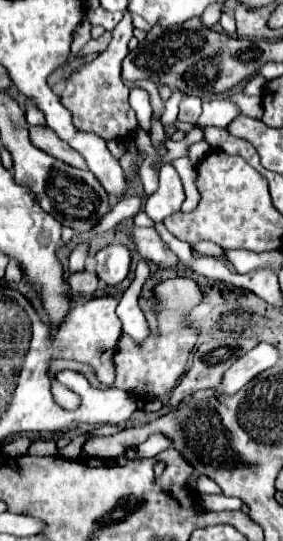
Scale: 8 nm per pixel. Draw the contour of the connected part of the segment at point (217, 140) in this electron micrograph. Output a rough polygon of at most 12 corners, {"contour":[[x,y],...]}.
{"contour":[[204,128],[204,140],[218,150],[242,156],[258,172],[256,148],[226,128]]}

